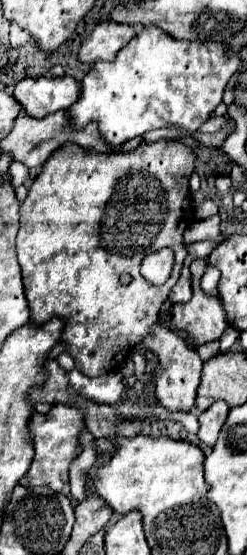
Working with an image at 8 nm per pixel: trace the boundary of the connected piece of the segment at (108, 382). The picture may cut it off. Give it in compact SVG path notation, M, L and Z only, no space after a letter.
M73 368L71 372L67 372L67 380L69 380L69 386L81 396L85 396L87 400L93 400L97 404L107 404L107 406L115 406L121 400L123 386L125 386L121 372L89 378L81 374L81 370Z

